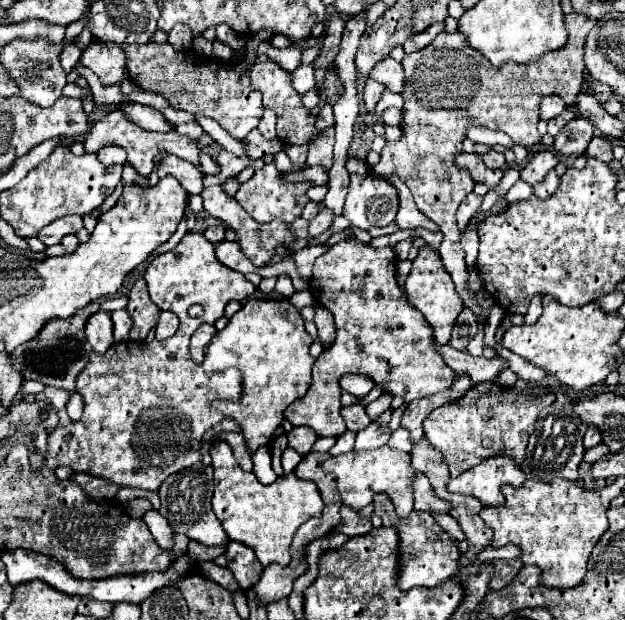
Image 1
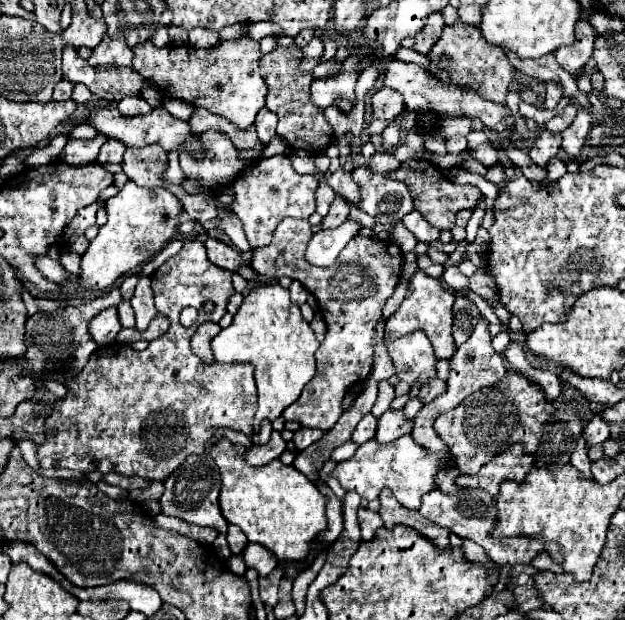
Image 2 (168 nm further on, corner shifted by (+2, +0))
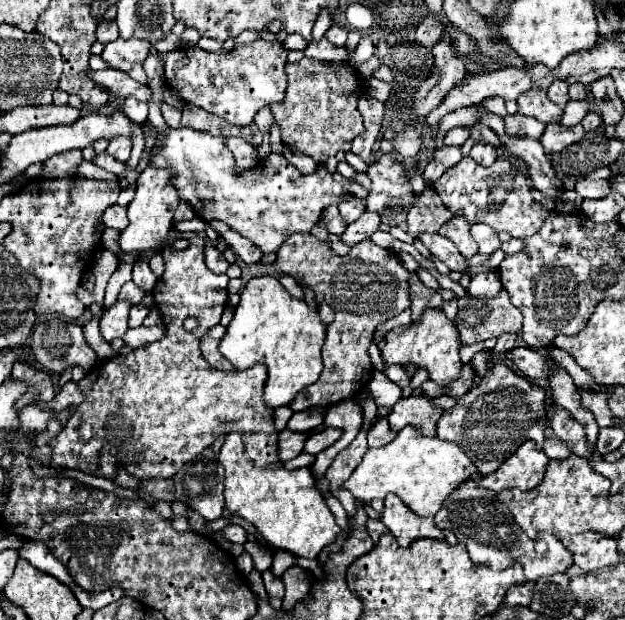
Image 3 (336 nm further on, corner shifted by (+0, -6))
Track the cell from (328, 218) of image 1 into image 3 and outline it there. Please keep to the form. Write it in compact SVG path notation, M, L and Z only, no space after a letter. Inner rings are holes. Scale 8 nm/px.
M363 199L343 201L343 203L339 203L339 211L341 211L341 217L343 217L347 223L353 223L353 221L359 219L359 215L365 211L365 203L363 203Z

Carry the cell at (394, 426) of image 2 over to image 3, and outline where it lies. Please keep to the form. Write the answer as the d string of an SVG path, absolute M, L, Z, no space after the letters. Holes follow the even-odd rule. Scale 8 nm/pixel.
M419 393L419 395L411 395L411 397L401 397L395 405L389 419L391 431L397 433L407 425L417 425L423 435L435 435L437 429L437 421L443 415L443 409L437 407L431 397Z

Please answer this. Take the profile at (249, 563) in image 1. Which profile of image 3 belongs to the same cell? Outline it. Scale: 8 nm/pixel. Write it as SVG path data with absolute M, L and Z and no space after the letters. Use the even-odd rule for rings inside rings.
M279 551L279 553L275 553L273 555L273 573L275 575L283 575L285 573L285 569L289 569L289 567L293 567L297 563L297 557L295 557L295 553L291 553L291 551Z

